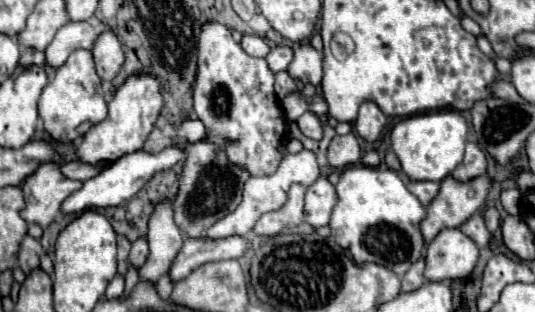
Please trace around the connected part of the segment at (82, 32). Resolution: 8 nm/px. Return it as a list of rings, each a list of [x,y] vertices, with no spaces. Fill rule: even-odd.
[[[68,22],[64,28],[60,28],[52,40],[52,44],[46,50],[46,64],[52,68],[60,68],[60,64],[66,62],[70,52],[76,48],[92,48],[94,40],[104,32],[110,30],[106,24],[90,26],[88,22]]]

